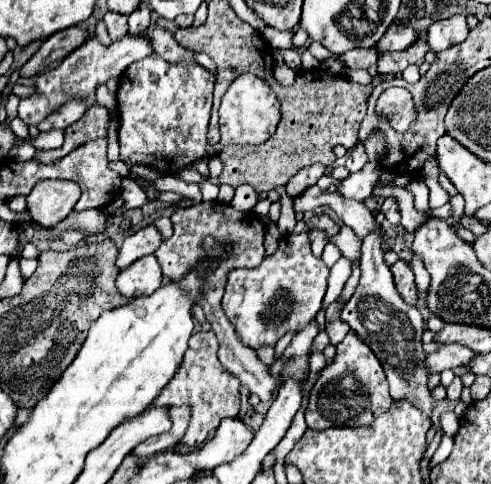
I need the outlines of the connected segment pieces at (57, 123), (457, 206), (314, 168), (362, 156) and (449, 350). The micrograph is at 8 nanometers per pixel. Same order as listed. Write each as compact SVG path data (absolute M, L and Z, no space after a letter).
M68 100L68 104L64 108L60 108L56 114L48 116L44 122L38 124L40 132L48 132L52 128L68 128L70 124L74 124L76 120L80 120L80 116L84 114L84 100Z
M457 194L452 197L450 200L452 216L446 218L448 224L454 227L455 231L457 230L457 224L464 212L464 198L461 194Z
M312 164L312 166L302 168L302 170L286 184L286 194L288 194L290 198L300 196L306 188L314 186L322 174L324 174L324 166L322 166L322 164Z
M360 140L354 148L352 148L352 152L350 152L350 156L346 158L346 168L350 170L350 172L358 172L358 170L362 170L362 166L368 162L368 156L366 156L366 150L364 150L364 142Z
M442 346L432 354L426 354L424 358L424 368L428 370L428 374L440 374L444 370L452 370L456 366L466 364L470 358L474 356L474 352L466 346Z

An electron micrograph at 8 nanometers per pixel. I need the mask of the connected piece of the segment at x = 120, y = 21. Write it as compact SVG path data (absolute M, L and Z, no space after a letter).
M106 12L104 24L106 24L106 30L108 30L108 34L110 34L112 40L120 40L120 36L126 36L128 34L126 20L128 20L128 16L124 16L124 14Z

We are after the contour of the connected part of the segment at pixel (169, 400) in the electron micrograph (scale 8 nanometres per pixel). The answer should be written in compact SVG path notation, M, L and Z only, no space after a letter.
M198 332L192 334L188 350L184 354L182 366L176 370L174 378L162 388L162 392L154 398L152 406L190 406L192 416L182 446L198 448L210 432L214 432L224 418L236 418L240 410L240 380L236 380L218 360L218 340L214 332Z

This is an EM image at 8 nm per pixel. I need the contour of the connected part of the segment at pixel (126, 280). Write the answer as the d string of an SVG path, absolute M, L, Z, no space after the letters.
M154 254L140 258L132 268L126 268L116 278L116 288L126 298L150 296L162 286L162 272L160 264Z

